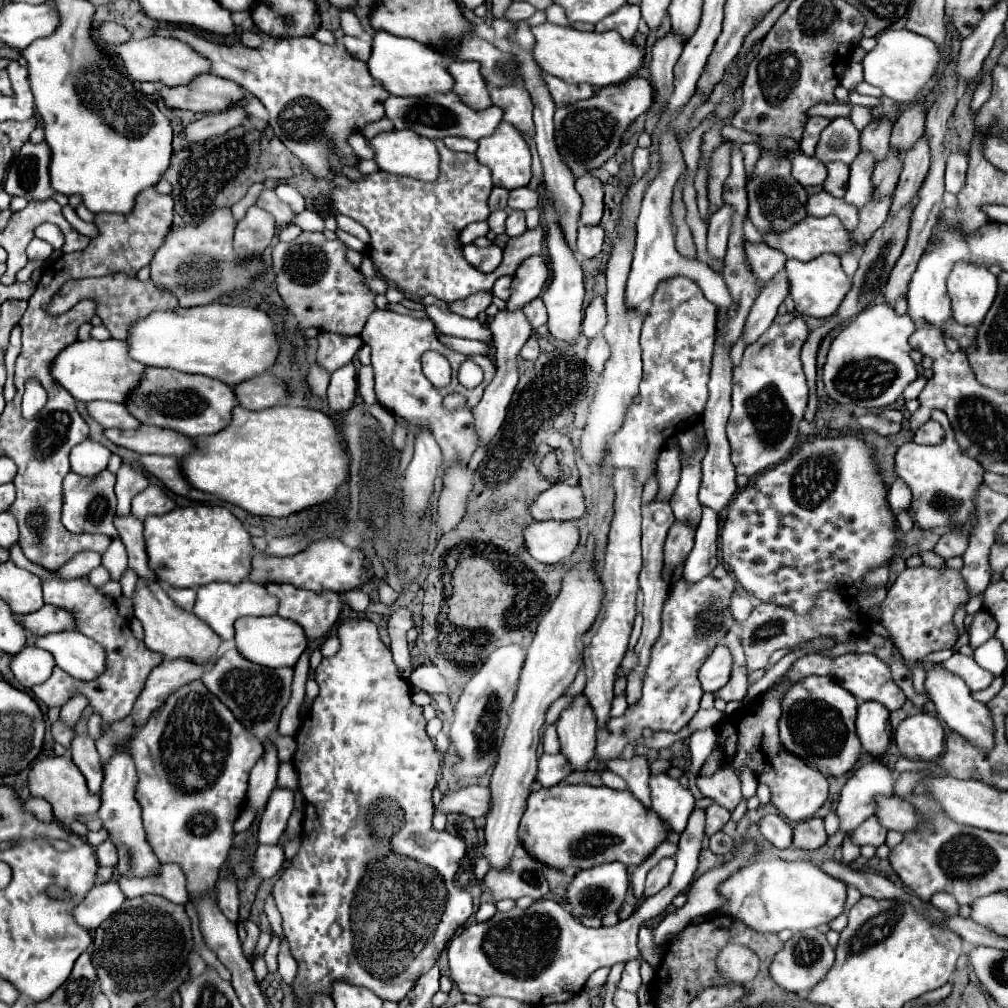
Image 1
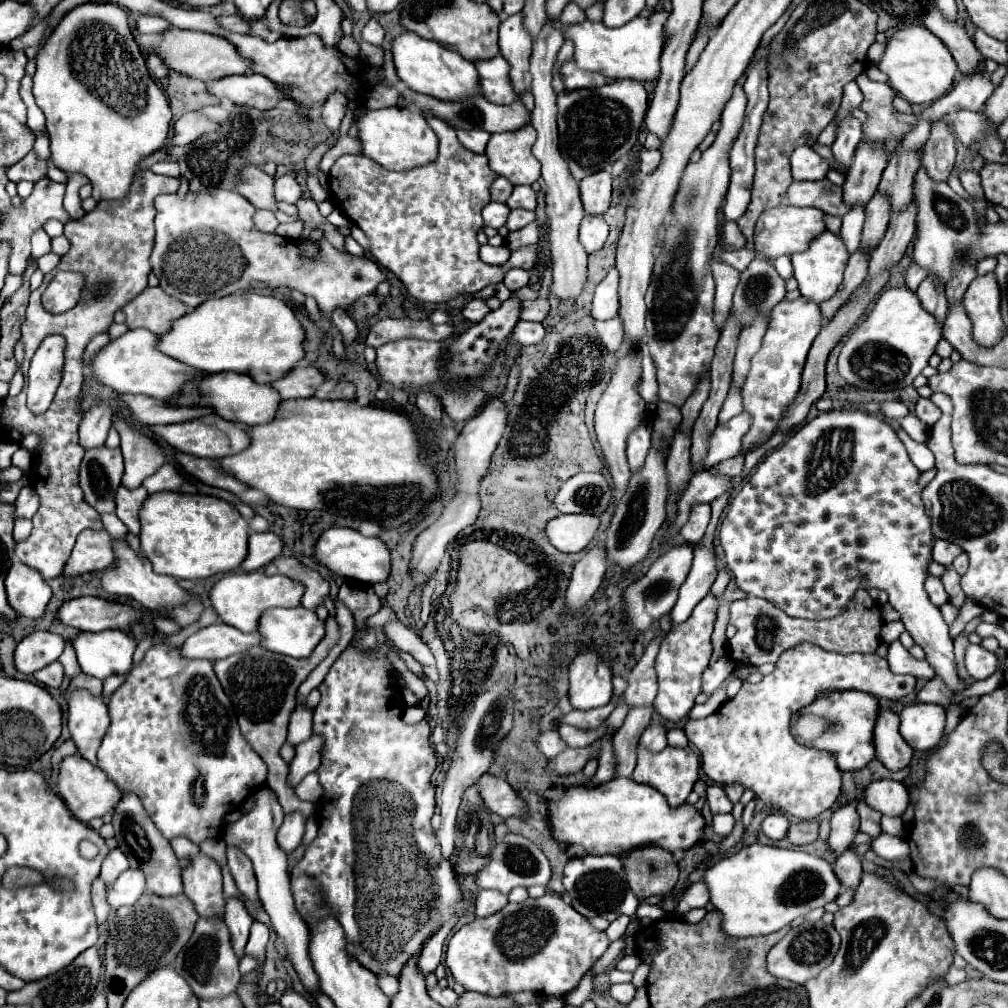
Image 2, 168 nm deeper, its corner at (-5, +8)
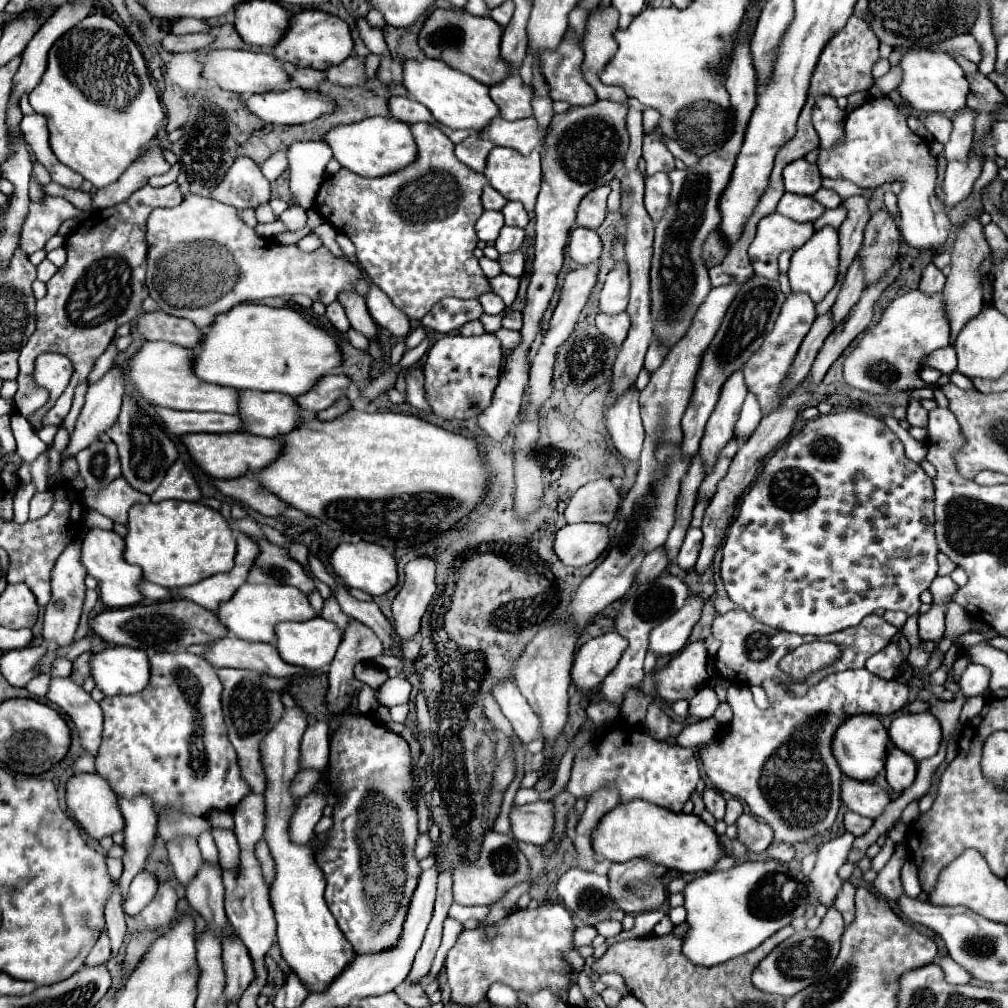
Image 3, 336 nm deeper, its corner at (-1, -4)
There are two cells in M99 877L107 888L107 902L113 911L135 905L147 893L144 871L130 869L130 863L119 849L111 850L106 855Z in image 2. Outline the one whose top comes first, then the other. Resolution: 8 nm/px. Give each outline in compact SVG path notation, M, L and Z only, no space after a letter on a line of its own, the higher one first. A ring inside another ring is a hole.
M119 849L111 850L103 860L100 871L100 879L103 879L105 888L111 889L125 870L130 869L130 863Z
M128 869L120 874L111 889L107 889L107 902L113 911L135 905L147 893L146 881L144 871L140 869Z

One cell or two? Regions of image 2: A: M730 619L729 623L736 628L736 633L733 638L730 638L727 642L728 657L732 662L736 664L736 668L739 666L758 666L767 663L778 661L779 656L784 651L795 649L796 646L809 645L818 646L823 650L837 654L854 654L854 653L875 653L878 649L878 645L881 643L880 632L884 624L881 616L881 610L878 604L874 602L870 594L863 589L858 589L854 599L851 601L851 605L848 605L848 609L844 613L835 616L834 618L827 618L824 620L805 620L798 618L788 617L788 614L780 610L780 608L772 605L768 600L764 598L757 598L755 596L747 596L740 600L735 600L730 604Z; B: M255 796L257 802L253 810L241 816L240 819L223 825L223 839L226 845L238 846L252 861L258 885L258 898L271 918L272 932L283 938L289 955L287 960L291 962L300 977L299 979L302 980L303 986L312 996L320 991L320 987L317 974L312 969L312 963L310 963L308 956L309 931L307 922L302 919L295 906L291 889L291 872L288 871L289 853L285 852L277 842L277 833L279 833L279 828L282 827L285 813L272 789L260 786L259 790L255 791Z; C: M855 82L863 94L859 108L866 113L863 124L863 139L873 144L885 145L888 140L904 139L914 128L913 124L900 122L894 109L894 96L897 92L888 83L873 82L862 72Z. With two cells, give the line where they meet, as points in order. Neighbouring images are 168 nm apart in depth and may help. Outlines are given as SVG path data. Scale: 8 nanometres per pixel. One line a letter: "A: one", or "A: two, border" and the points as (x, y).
A: one
B: one
C: one

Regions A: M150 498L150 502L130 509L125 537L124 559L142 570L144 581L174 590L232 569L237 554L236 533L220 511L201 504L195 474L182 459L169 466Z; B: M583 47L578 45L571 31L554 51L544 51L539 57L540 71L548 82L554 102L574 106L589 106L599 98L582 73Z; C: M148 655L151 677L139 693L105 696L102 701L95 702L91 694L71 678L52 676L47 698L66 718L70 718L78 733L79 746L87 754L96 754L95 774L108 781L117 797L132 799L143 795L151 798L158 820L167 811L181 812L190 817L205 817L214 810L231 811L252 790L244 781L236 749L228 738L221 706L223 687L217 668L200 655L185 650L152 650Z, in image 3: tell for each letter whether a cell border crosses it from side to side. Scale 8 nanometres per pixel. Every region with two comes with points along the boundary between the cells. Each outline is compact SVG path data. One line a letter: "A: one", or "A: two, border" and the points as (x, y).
A: two, border (151, 501), (156, 502), (171, 498), (174, 500), (199, 501)
B: one
C: two, border (99, 702), (102, 714), (102, 728), (96, 755)

